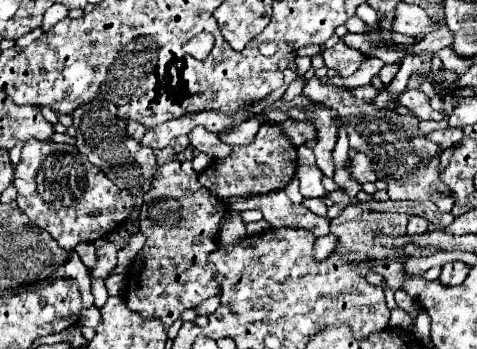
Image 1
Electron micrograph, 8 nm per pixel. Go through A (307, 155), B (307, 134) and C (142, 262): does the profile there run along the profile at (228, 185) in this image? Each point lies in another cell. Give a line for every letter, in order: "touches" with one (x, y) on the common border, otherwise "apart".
A: touches (296, 156)
B: touches (287, 137)
C: touches (202, 185)

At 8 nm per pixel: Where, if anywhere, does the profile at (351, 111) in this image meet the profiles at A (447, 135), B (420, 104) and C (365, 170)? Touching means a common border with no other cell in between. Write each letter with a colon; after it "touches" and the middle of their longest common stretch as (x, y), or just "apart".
A: touches (434, 142)
B: touches (415, 115)
C: touches (370, 161)

